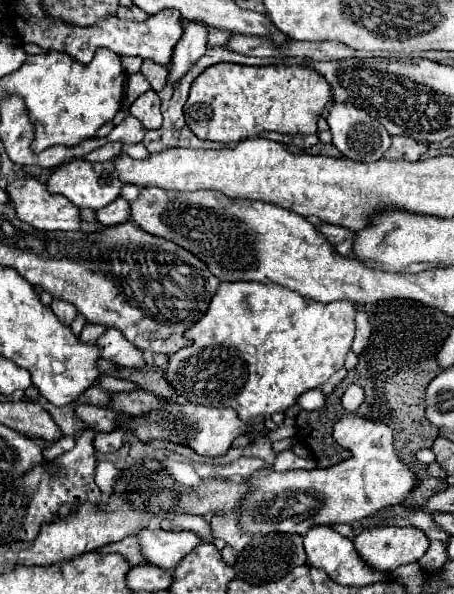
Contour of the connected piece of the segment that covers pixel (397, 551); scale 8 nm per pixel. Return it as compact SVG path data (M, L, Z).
M372 527L362 533L358 533L352 539L360 559L374 571L380 573L392 573L400 565L416 563L422 559L422 555L428 551L428 537L414 527Z

